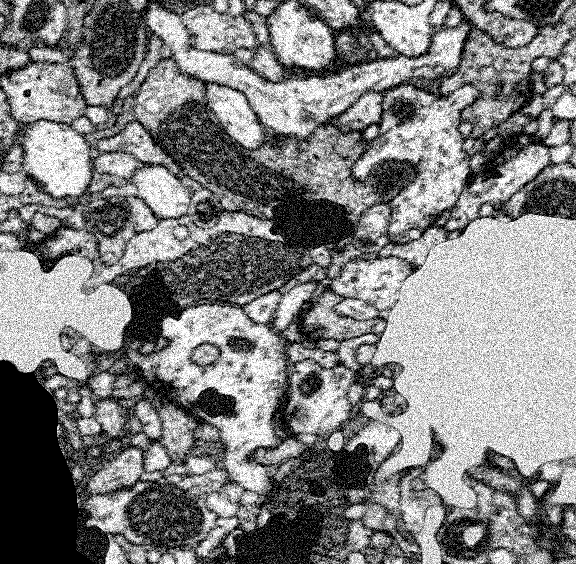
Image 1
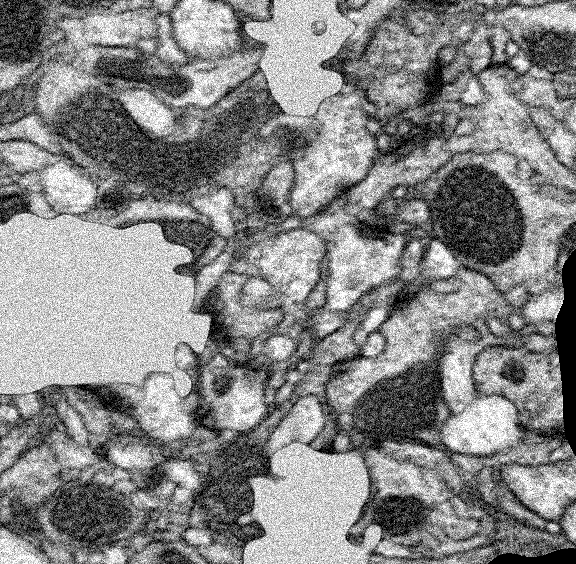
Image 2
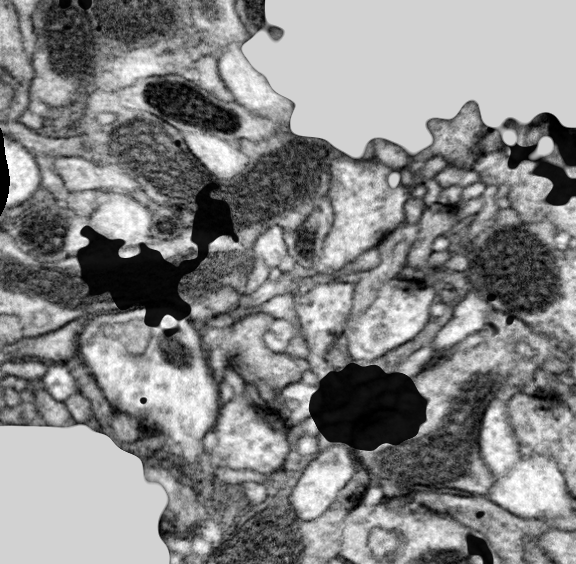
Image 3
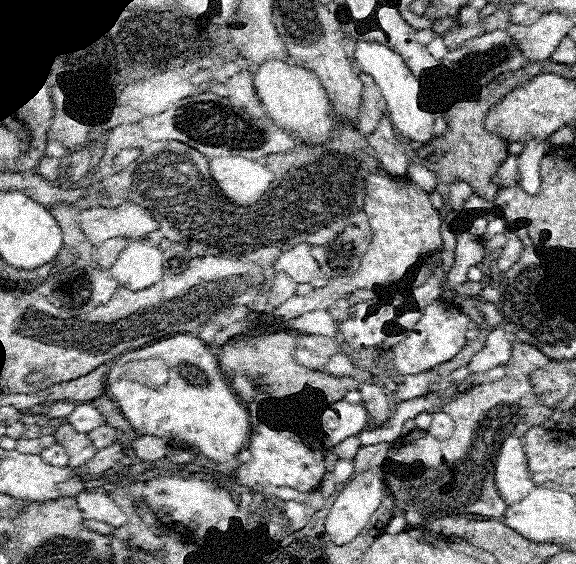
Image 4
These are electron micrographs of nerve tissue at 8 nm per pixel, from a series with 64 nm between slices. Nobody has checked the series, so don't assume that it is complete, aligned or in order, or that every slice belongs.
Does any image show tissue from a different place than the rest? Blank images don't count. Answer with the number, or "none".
none

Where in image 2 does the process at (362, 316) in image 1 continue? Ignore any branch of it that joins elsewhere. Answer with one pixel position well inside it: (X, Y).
(257, 293)

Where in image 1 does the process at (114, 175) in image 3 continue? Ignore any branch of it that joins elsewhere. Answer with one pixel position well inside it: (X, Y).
(126, 166)

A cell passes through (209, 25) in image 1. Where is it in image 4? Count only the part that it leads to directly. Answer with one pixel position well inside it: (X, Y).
(157, 95)

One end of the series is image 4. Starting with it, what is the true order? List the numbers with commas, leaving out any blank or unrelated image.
4, 3, 2, 1

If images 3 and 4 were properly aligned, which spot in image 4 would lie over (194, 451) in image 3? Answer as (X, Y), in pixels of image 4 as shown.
(229, 465)

